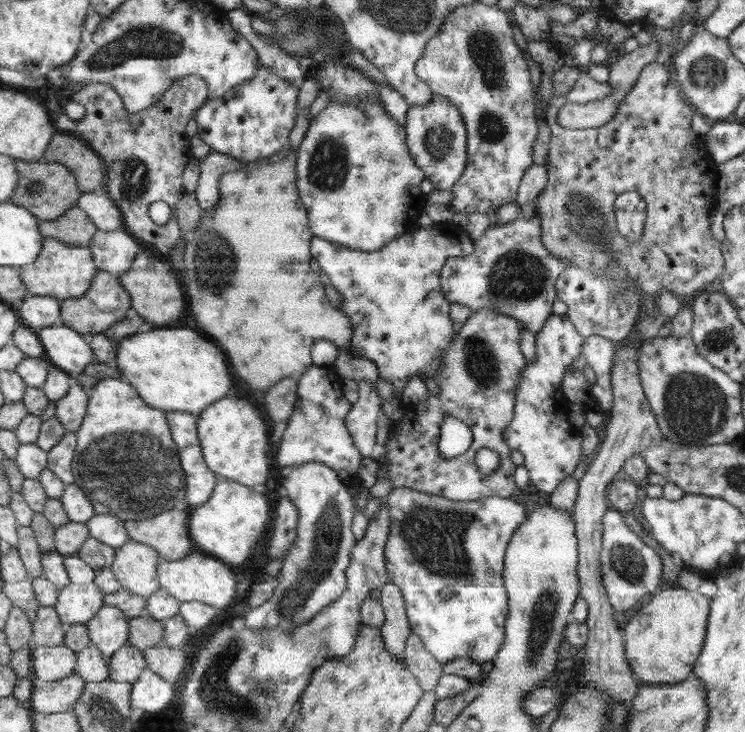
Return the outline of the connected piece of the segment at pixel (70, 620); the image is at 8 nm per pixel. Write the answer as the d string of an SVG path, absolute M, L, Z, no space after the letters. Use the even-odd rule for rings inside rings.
M68 583L58 590L58 602L53 606L65 624L86 624L103 604L104 592L92 583Z

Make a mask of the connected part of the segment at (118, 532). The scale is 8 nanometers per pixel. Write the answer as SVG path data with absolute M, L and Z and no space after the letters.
M96 513L85 525L88 526L90 537L112 548L119 549L130 540L123 520L117 516Z

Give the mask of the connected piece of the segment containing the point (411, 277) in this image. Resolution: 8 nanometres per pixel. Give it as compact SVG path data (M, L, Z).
M448 222L409 230L374 252L352 250L317 236L310 239L310 252L316 268L329 276L332 286L343 298L339 310L350 319L354 329L350 350L357 352L357 356L373 360L379 376L392 381L399 397L411 376L422 374L432 378L441 369L443 356L456 333L449 313L450 302L442 296L440 271L448 258L464 257L472 254L473 250L473 240L465 228Z

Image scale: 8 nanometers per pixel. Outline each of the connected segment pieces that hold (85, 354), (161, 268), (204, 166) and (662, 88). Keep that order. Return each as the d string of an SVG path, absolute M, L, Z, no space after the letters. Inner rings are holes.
M64 324L46 327L36 333L43 344L44 357L73 378L94 361L92 348L83 336Z
M148 250L141 251L136 258L134 257L132 266L118 276L119 283L128 292L131 298L131 307L138 312L144 320L150 320L154 324L168 324L172 320L178 320L184 314L184 294L174 278L170 264L158 262L154 254Z
M211 150L200 162L198 186L194 196L203 212L213 212L219 201L219 180L225 172L242 168L244 162Z
M654 61L654 62L651 62L651 63L650 63L650 64L647 64L647 65L646 65L646 66L645 66L645 67L644 67L644 68L643 68L643 69L642 69L642 70L641 70L641 71L640 71L640 74L639 74L639 75L638 75L638 78L637 78L637 79L636 79L636 82L635 82L635 83L634 83L634 86L633 86L633 87L632 87L632 90L630 90L630 92L629 92L629 93L628 93L628 94L627 94L627 95L626 95L626 96L625 96L625 97L624 97L624 98L623 98L623 99L622 99L622 100L621 100L621 101L620 101L620 102L619 102L619 107L618 107L618 110L617 110L617 113L616 113L616 114L615 114L615 115L614 115L614 116L613 116L613 117L612 117L612 118L611 118L611 119L610 119L610 120L609 120L609 121L608 121L608 122L607 122L607 123L606 123L606 124L603 124L603 125L600 125L600 126L599 126L599 127L598 127L598 128L592 128L592 127L590 127L590 128L584 128L584 129L569 129L569 128L564 128L564 127L563 127L563 126L560 126L560 124L558 124L558 121L557 121L557 112L558 112L558 111L559 111L559 108L560 108L560 107L561 107L561 106L564 106L564 104L566 104L566 103L578 103L578 104L582 104L582 103L587 103L587 102L595 102L595 100L600 100L600 99L602 99L602 98L603 98L603 97L604 97L604 96L608 96L608 95L609 95L609 94L611 94L611 88L610 88L610 86L609 86L609 84L608 84L608 83L600 83L600 82L596 82L596 81L595 81L595 80L594 80L594 79L593 79L593 78L590 78L590 76L588 76L588 75L587 75L587 74L586 74L586 73L585 73L585 71L582 71L582 70L580 70L580 73L579 73L579 77L578 77L578 78L577 78L577 79L576 79L576 82L575 82L575 83L574 83L574 86L573 86L573 87L572 87L572 90L570 90L570 92L569 92L569 93L568 93L568 94L567 94L567 95L564 95L564 96L559 96L559 97L554 97L554 98L553 98L553 99L552 99L552 102L551 102L551 104L550 104L550 106L549 106L549 107L548 107L548 108L547 108L547 114L546 114L546 118L545 118L545 120L546 120L546 121L547 121L547 125L548 125L548 126L549 126L549 129L550 129L550 130L551 130L551 141L550 141L550 144L549 144L549 157L548 157L548 158L547 158L547 161L546 161L546 164L545 164L545 169L546 169L546 170L547 170L547 171L548 171L548 172L549 172L549 185L548 185L548 186L547 186L547 187L546 187L546 188L545 188L545 189L544 189L544 190L543 190L543 191L542 191L542 192L541 192L541 193L540 193L540 194L539 194L539 195L538 195L538 198L535 198L535 199L534 199L534 200L533 200L533 203L534 203L534 204L535 204L535 207L536 207L536 212L535 212L535 214L536 214L536 215L538 215L538 216L539 216L539 219L540 219L540 224L541 224L541 226L542 226L542 228L541 228L541 241L542 241L542 244L543 244L543 245L544 245L544 246L545 246L545 247L546 247L546 248L547 248L547 249L548 249L548 250L549 250L549 251L550 251L550 252L551 252L551 253L552 253L552 254L553 254L553 255L554 255L554 256L559 256L559 258L565 258L565 260L567 260L567 262L568 262L568 263L569 263L569 266L570 266L570 267L572 267L572 266L576 266L576 267L578 267L578 268L581 268L581 269L582 269L582 270L584 270L584 271L585 271L585 272L586 272L586 274L588 274L588 272L593 272L593 268L595 268L595 270L605 270L605 272L609 272L609 274L611 274L611 276L613 276L613 282L615 282L615 286L621 286L621 284L623 284L623 278L625 278L625 276L627 276L627 278L629 278L629 280L633 280L633 282L635 282L635 284L637 284L637 286L640 286L640 288L639 288L639 289L640 289L640 290L641 290L641 292L642 292L642 294L641 294L641 303L640 303L640 304L639 304L639 314L638 314L638 316L637 316L637 318L636 318L636 320L637 320L637 319L638 319L638 317L639 317L639 315L640 315L640 314L643 314L643 313L644 313L644 312L647 312L647 313L649 313L649 314L651 314L651 315L652 315L652 314L653 314L653 313L656 313L656 312L659 312L659 306L658 306L658 303L657 303L657 296L658 296L658 293L659 293L659 292L660 292L660 291L661 291L661 290L669 290L669 291L670 291L670 292L672 292L672 294L675 294L675 295L676 295L676 296L678 296L678 297L681 297L681 298L683 298L683 299L692 299L692 298L693 298L693 297L695 297L695 295L697 295L697 294L699 294L699 293L700 293L700 292L703 292L703 291L704 291L704 290L706 290L706 289L708 289L708 288L711 288L711 285L713 285L713 284L716 284L716 283L717 283L717 282L718 282L718 281L719 281L719 279L720 279L720 278L721 278L721 277L722 277L722 276L723 276L723 274L724 274L724 273L725 273L725 272L724 272L724 263L725 263L725 260L724 260L724 259L723 259L723 256L722 256L722 251L721 251L721 242L720 242L720 241L719 241L719 240L716 240L716 239L715 239L715 238L714 238L714 237L713 237L713 236L712 236L712 233L711 233L711 230L710 230L710 225L711 225L711 224L710 224L710 215L711 215L711 211L712 211L712 209L713 209L713 208L714 208L714 204L715 204L715 203L716 203L716 200L715 200L715 194L716 194L716 191L717 191L717 185L716 185L716 182L717 182L717 181L718 181L718 178L719 178L719 176L718 176L718 175L719 175L719 172L718 172L718 170L717 170L717 169L716 169L716 164L715 164L715 163L714 163L714 162L713 162L713 161L712 161L712 159L709 159L709 155L708 155L708 150L707 150L707 149L706 149L706 148L705 148L705 146L706 146L706 144L705 144L705 139L704 139L704 137L702 137L702 136L700 136L700 135L698 135L698 134L697 134L697 133L696 133L696 132L694 132L694 131L692 131L692 127L691 127L691 125L690 125L690 122L691 122L691 120L692 120L692 115L693 115L693 114L694 114L694 113L693 113L693 111L694 111L694 110L693 110L693 108L692 108L692 106L691 106L691 105L690 105L690 104L689 104L689 103L688 103L688 102L687 102L687 100L686 100L686 99L685 99L685 98L684 98L684 97L683 97L683 96L682 96L682 92L681 92L681 91L680 91L680 88L679 88L679 86L678 86L678 85L677 85L677 84L676 84L676 82L675 82L675 80L674 80L674 79L673 79L673 78L672 78L672 74L671 74L671 72L670 72L670 69L669 69L669 68L668 68L668 66L667 66L667 64L661 64L661 63L658 63L658 62L657 62L657 61ZM626 191L634 191L634 192L637 192L637 193L638 193L638 194L639 194L639 195L640 195L640 196L641 196L641 197L642 197L642 198L643 198L643 199L644 199L644 202L645 202L645 205L646 205L646 208L647 208L647 209L646 209L646 214L647 214L647 215L646 215L646 220L645 220L645 225L644 225L644 230L643 230L643 233L642 233L642 236L641 236L641 237L640 237L640 238L639 238L639 239L638 239L638 240L637 240L637 241L636 241L636 242L628 242L628 241L627 241L627 240L626 240L626 239L624 239L624 238L619 238L619 237L617 237L617 236L616 236L616 233L615 233L615 227L614 227L614 222L615 222L615 206L614 206L614 203L615 203L615 200L616 200L616 197L617 197L617 196L618 196L618 195L619 195L619 194L620 194L620 193L623 193L623 192L626 192Z

